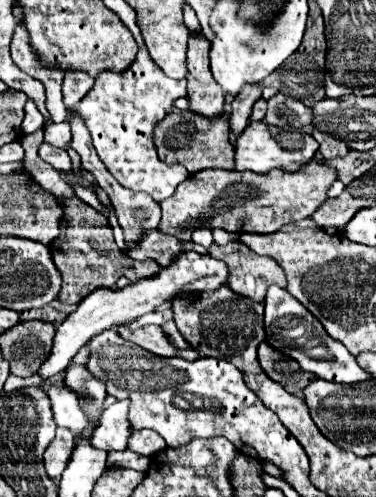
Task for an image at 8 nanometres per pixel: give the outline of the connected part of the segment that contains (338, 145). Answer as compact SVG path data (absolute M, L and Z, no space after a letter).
M314 132L314 138L320 142L320 154L326 162L334 160L336 156L346 156L350 148L346 148L346 144L338 138L332 138L332 136L326 136L322 132Z

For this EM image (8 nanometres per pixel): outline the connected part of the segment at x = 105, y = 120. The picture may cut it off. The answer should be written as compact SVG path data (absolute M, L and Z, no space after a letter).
M136 40L136 44L138 56L132 66L122 74L100 72L92 90L72 106L70 112L84 118L84 124L92 134L92 144L114 178L126 188L146 190L160 202L172 196L176 186L190 176L184 166L168 166L160 162L152 142L152 130L166 116L166 108L170 108L174 100L186 96L186 80L180 82L168 78L150 58L144 40Z

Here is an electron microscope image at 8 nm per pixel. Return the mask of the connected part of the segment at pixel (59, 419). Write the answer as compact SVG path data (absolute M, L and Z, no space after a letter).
M50 386L48 396L52 402L54 422L58 426L64 426L74 434L80 434L88 426L88 416L80 410L76 394L66 390L66 386Z

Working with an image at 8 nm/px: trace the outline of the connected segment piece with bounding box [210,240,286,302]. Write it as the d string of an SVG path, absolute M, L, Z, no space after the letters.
M230 242L226 246L212 246L210 256L224 260L228 266L228 282L236 294L254 302L264 302L268 286L276 284L286 288L284 270L268 256L258 256L242 242Z

